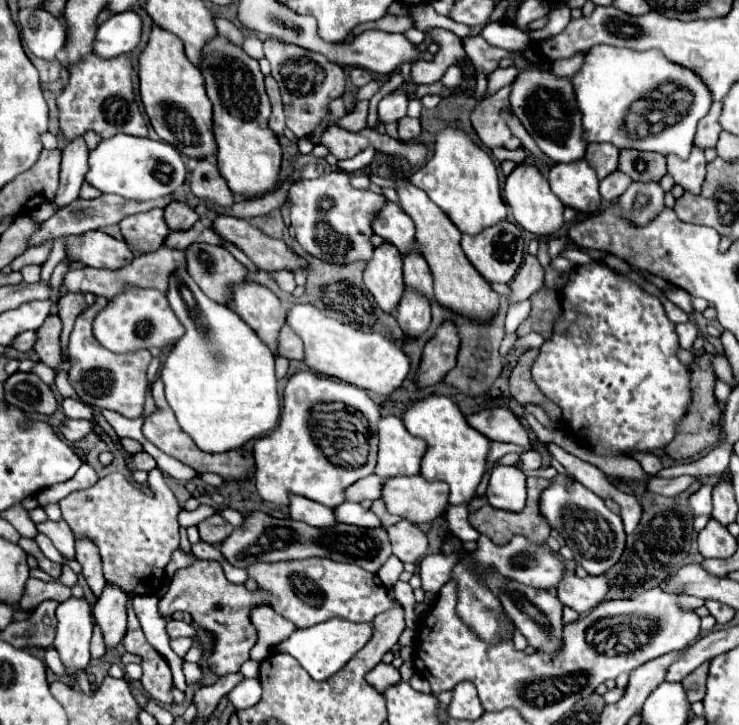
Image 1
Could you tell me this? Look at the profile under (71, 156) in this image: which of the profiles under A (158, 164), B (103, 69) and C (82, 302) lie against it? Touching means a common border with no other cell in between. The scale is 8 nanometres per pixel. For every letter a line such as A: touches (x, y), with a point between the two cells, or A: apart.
A: touches (87, 164)
B: touches (75, 137)
C: apart

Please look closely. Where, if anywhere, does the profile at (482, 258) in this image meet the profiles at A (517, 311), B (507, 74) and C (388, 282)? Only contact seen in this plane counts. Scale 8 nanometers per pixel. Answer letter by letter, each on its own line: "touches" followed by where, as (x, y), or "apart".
A: apart
B: apart
C: apart

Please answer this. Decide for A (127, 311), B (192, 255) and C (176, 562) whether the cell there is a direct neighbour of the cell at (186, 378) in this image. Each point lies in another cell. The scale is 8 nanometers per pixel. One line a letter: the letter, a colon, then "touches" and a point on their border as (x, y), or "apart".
A: touches (177, 320)
B: touches (201, 289)
C: apart

